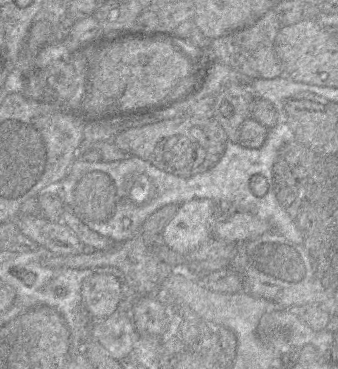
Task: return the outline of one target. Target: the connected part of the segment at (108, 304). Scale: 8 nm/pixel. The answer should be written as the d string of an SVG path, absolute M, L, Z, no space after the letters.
M95 273L82 281L81 297L92 320L101 320L110 316L124 299L125 285L114 275Z

